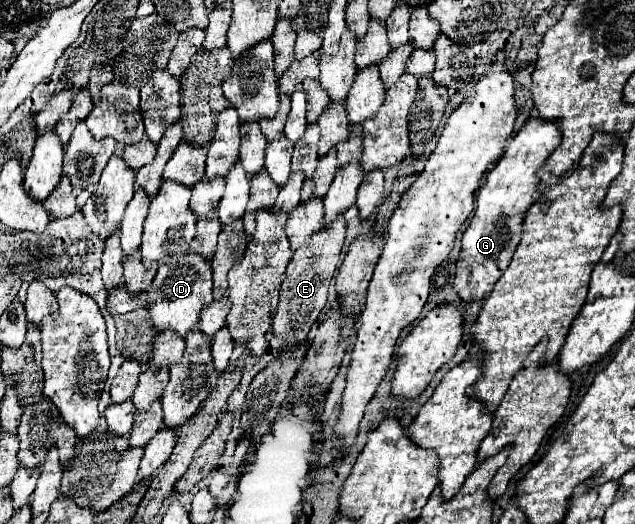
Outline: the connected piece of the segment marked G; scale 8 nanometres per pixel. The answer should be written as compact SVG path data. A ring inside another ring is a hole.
M530 116L514 134L498 164L488 172L476 198L476 210L462 234L462 250L456 262L454 290L462 300L482 300L492 292L498 278L506 272L512 254L520 242L522 224L528 208L536 202L540 178L536 172L546 164L560 144L560 120L542 120Z

